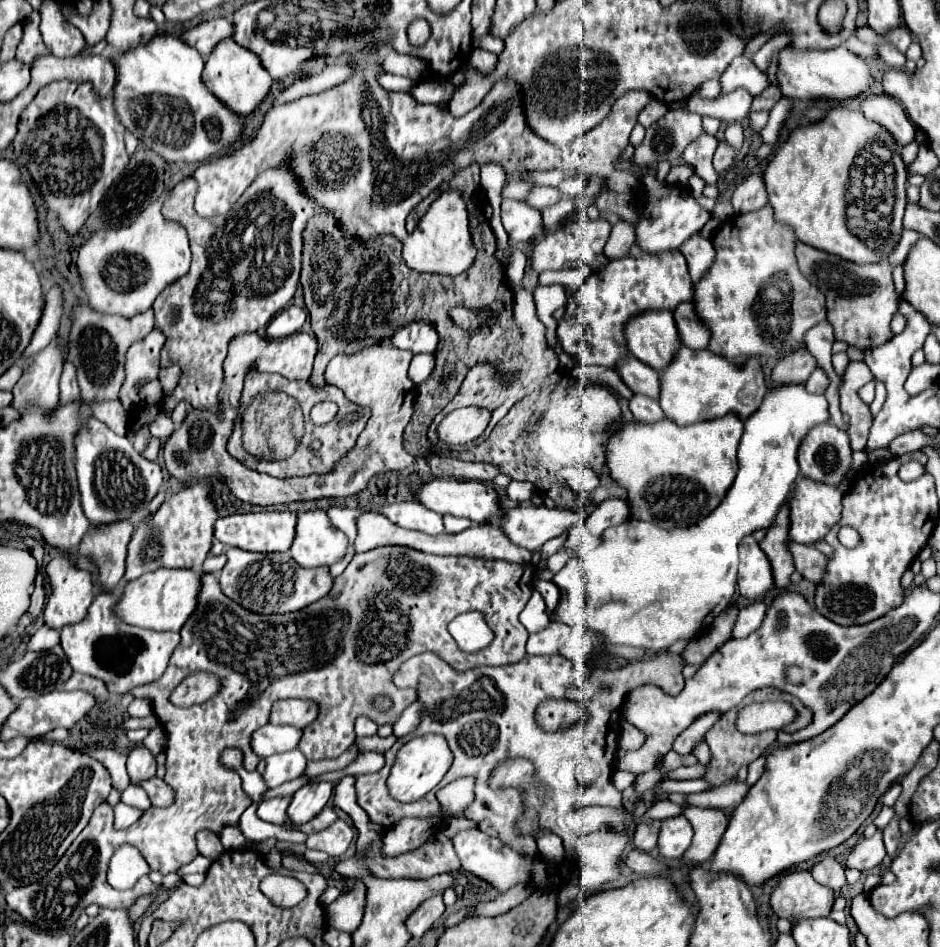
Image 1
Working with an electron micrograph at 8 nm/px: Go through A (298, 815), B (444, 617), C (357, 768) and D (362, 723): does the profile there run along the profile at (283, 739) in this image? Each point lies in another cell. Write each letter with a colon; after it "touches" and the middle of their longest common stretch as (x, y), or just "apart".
A: apart
B: touches (249, 741)
C: apart
D: apart

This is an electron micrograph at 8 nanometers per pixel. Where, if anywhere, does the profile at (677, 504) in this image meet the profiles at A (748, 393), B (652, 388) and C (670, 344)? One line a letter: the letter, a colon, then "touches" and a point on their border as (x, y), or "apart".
A: touches (704, 420)
B: apart
C: apart

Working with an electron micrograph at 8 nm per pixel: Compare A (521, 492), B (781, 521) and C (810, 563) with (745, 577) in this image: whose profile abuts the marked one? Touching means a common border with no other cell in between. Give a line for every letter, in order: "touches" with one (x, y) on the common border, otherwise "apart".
A: apart
B: touches (769, 563)
C: apart

